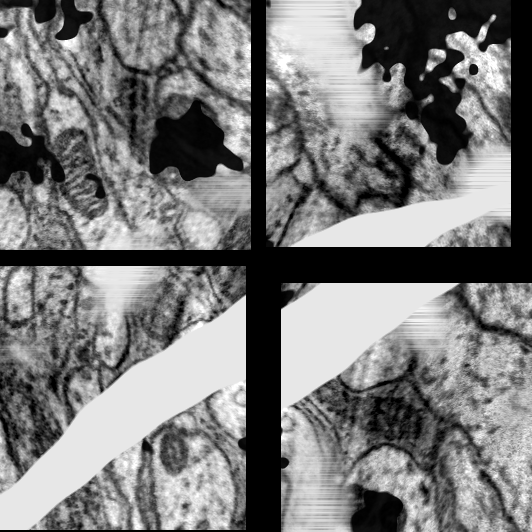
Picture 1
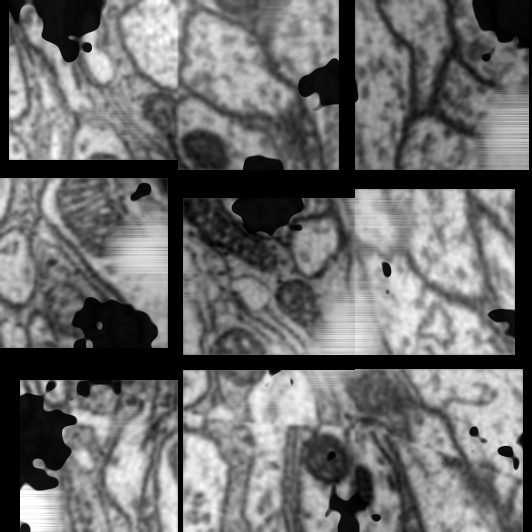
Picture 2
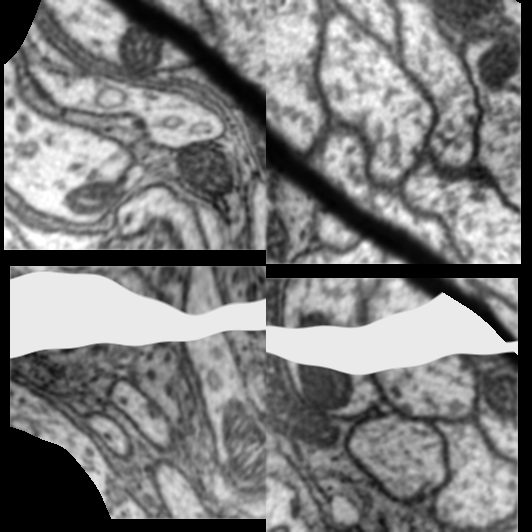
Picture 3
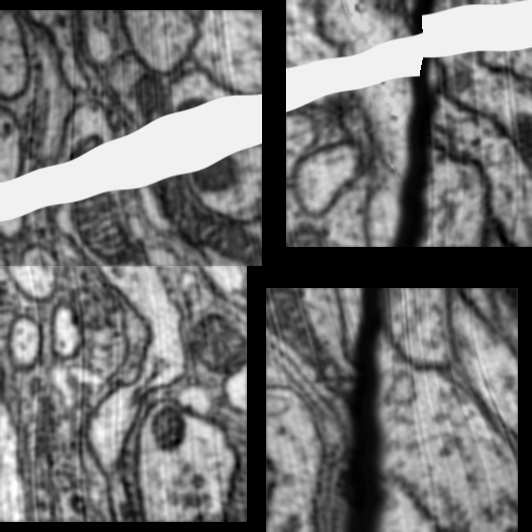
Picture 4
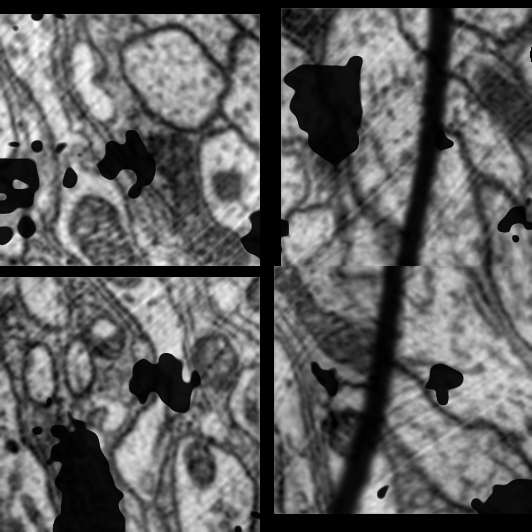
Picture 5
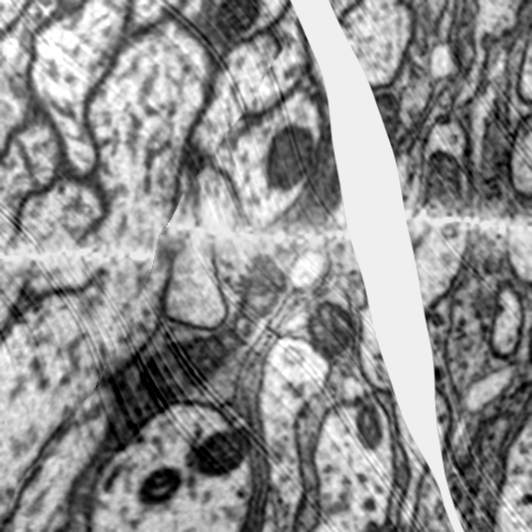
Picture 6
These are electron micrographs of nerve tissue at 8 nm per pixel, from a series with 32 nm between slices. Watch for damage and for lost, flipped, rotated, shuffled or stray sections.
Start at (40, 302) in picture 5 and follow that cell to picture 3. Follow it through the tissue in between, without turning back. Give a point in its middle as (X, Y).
(181, 501)

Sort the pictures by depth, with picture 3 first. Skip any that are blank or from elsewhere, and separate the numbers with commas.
3, 1, 6, 4, 2, 5

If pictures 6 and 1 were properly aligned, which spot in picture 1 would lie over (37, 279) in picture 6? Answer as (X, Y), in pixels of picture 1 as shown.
(530, 317)

